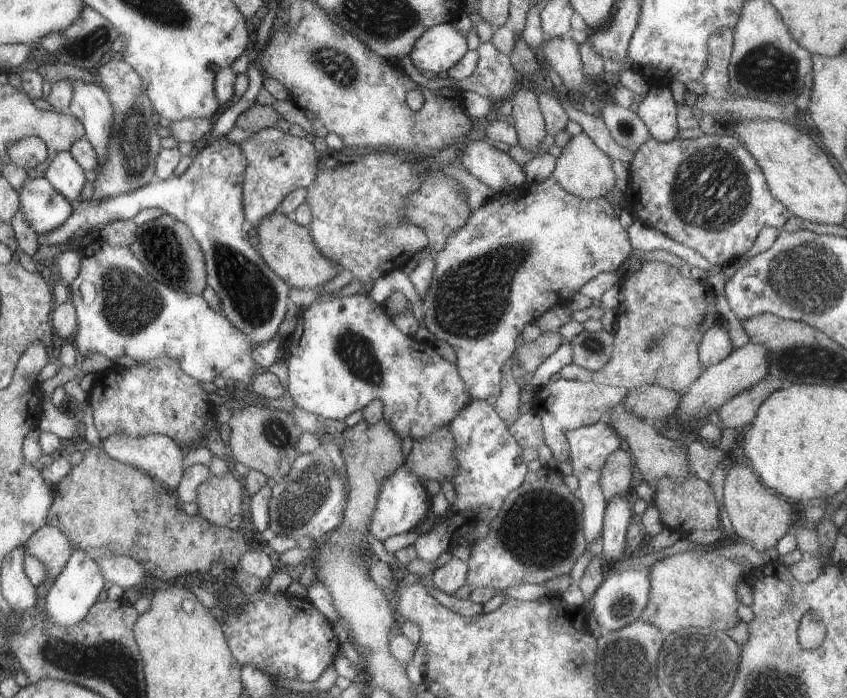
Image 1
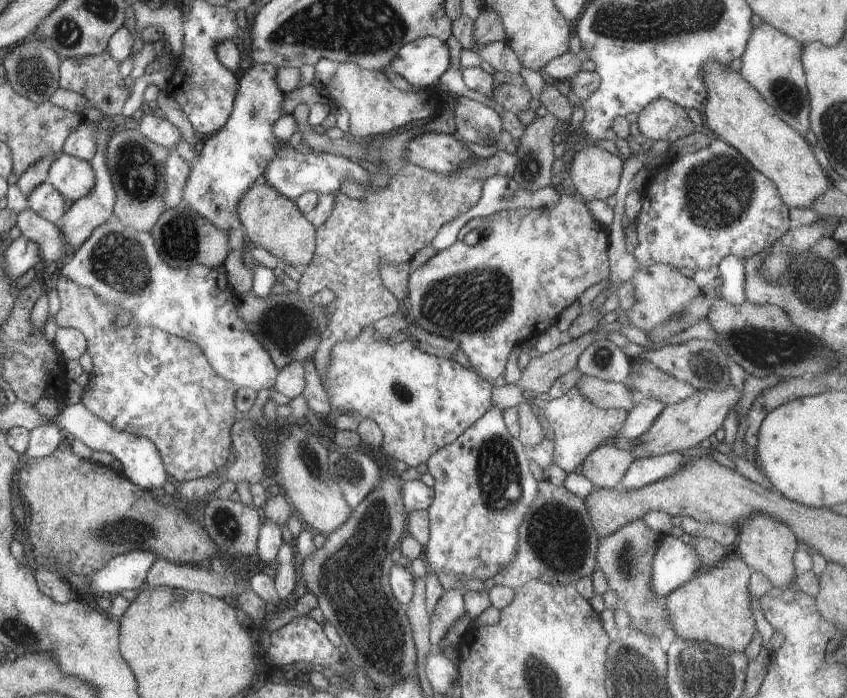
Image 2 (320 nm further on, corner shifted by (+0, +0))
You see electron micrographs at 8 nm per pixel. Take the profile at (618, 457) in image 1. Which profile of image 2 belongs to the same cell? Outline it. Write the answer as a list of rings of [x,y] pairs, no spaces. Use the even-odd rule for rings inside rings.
[[[608,441],[585,458],[581,474],[596,488],[612,490],[635,460],[636,455],[632,451],[620,450]]]

